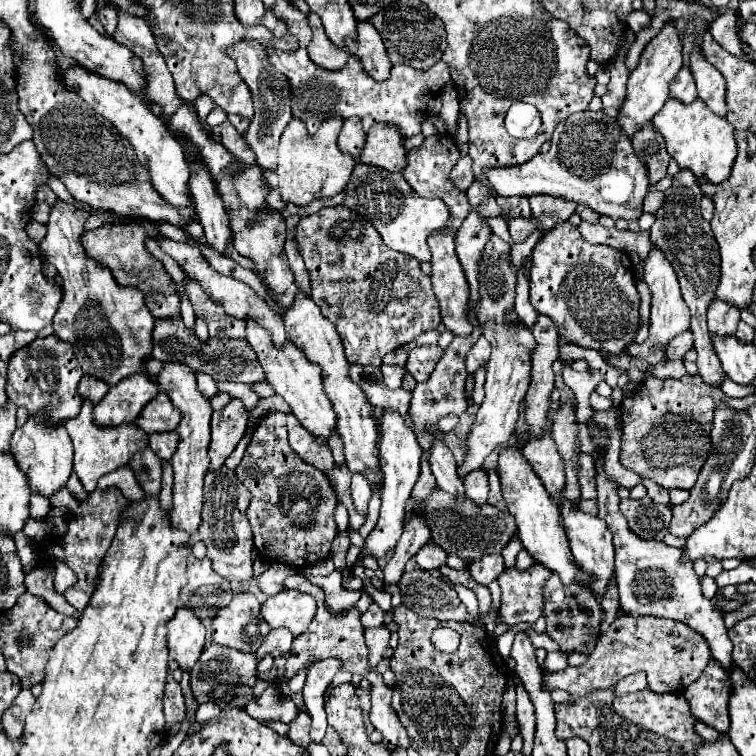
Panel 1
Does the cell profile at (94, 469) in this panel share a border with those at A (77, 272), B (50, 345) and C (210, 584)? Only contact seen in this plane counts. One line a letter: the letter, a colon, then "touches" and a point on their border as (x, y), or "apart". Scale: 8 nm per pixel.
A: apart
B: touches (77, 415)
C: apart

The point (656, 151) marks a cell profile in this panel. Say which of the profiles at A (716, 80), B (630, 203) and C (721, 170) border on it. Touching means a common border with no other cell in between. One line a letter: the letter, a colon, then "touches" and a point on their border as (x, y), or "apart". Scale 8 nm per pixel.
A: apart
B: touches (640, 161)
C: touches (663, 138)

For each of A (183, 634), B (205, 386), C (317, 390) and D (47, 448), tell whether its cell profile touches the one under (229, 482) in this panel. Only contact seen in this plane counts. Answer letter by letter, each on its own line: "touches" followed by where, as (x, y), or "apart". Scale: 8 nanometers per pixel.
A: apart
B: apart
C: apart
D: apart

